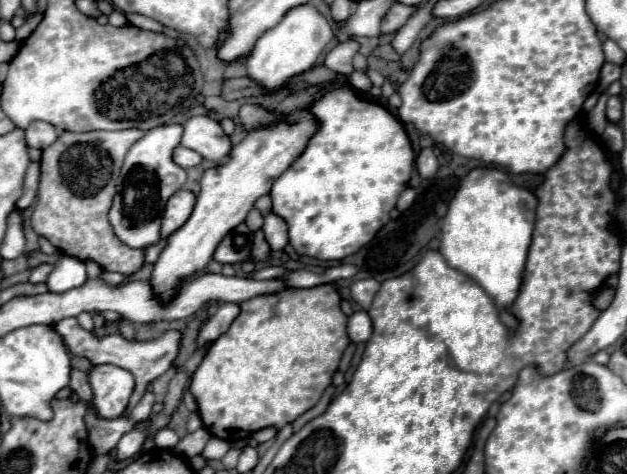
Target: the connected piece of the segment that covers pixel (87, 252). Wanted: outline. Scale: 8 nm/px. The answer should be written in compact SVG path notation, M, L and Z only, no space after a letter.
M125 129L119 133L61 133L59 139L45 149L45 165L41 157L39 205L31 217L35 233L49 239L61 253L81 261L95 261L105 271L117 271L125 277L139 271L145 263L145 249L125 245L109 221L123 157L139 137L143 137L141 129Z

